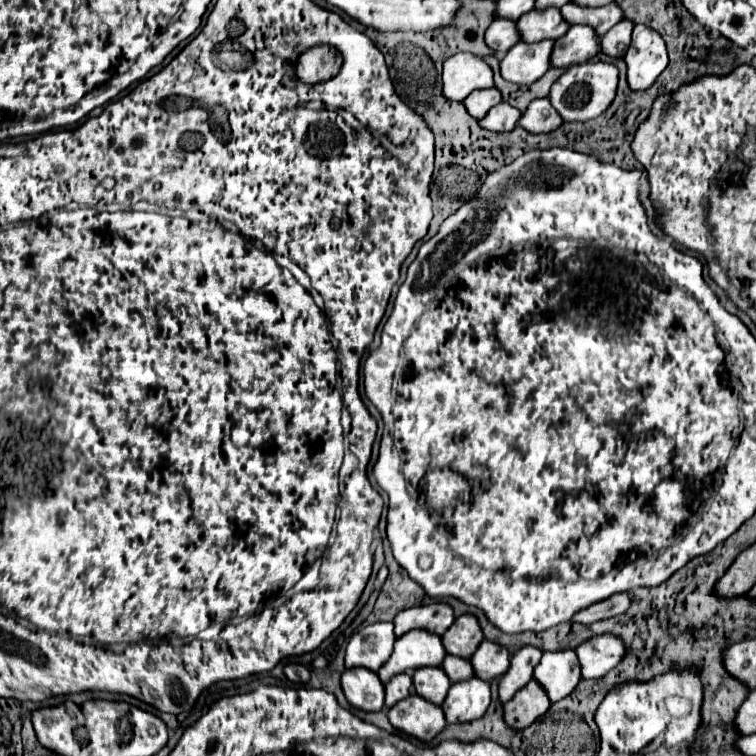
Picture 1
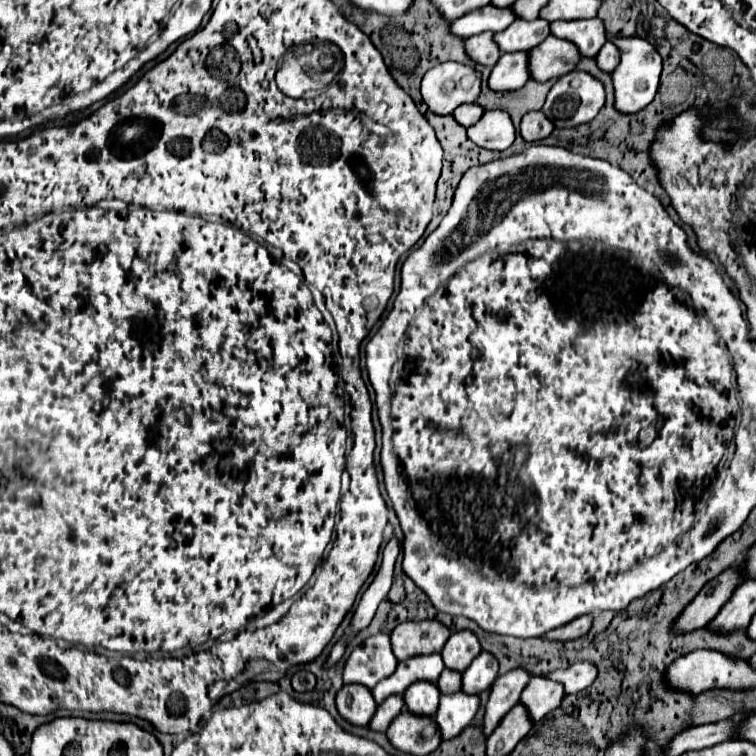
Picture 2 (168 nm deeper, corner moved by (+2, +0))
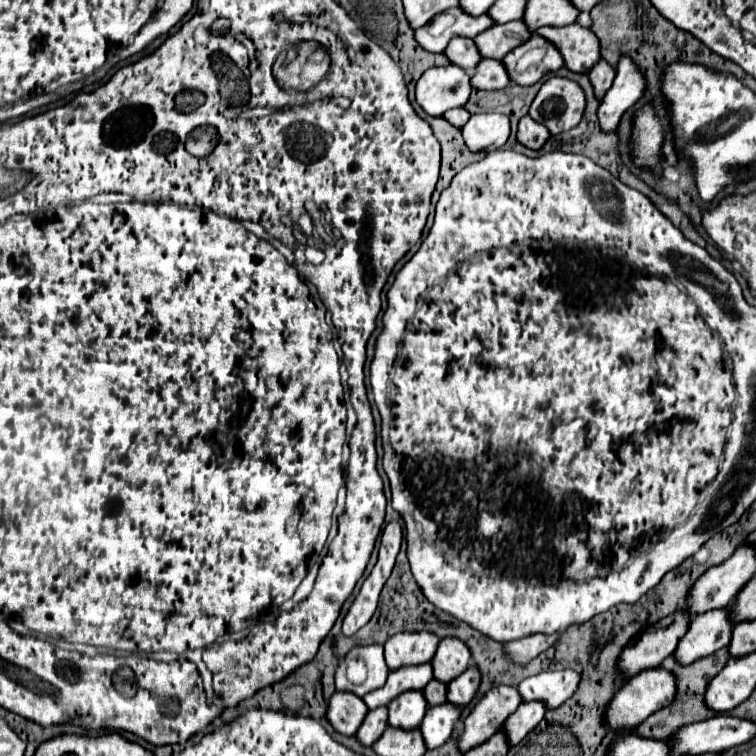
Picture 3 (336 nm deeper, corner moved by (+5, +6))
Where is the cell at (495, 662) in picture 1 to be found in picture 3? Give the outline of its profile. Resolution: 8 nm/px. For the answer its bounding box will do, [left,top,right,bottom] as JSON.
[447,668,481,708]

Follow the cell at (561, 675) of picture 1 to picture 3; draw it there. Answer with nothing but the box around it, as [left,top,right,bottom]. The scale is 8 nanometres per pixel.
[505,704,545,746]

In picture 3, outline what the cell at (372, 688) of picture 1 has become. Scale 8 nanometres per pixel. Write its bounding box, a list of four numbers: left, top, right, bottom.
[325,692,369,736]

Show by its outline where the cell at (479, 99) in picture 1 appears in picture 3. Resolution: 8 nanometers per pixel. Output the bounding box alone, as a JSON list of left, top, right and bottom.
[445,108,469,128]

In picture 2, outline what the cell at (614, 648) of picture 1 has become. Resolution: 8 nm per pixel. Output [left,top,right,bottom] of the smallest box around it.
[548,660,598,694]

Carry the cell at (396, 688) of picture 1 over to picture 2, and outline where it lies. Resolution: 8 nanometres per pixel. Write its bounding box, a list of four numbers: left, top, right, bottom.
[370,694,404,732]

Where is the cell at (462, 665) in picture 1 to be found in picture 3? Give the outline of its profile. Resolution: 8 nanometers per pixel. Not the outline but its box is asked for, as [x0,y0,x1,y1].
[423,680,447,706]

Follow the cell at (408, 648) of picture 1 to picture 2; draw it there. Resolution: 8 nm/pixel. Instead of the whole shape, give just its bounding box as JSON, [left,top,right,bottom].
[372,654,444,704]

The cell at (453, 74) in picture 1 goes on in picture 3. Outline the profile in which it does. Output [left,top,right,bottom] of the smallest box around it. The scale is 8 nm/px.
[417,64,469,116]

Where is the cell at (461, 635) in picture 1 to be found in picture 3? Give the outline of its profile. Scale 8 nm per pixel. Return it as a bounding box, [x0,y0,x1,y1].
[431,638,469,684]

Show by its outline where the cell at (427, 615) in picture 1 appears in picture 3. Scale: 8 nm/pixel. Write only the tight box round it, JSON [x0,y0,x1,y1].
[385,632,437,670]

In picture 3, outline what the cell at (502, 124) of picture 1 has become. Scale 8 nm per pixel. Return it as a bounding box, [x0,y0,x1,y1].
[461,112,509,152]

